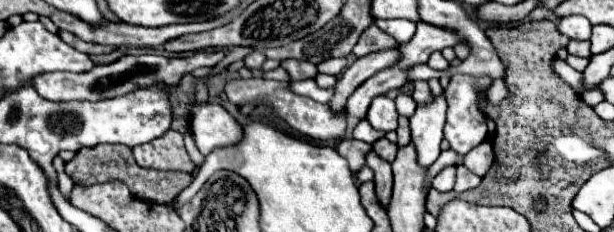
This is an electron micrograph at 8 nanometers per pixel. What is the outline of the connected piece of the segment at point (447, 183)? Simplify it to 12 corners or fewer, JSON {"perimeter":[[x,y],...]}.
{"perimeter":[[454,166],[444,168],[432,182],[438,192],[454,188]]}

